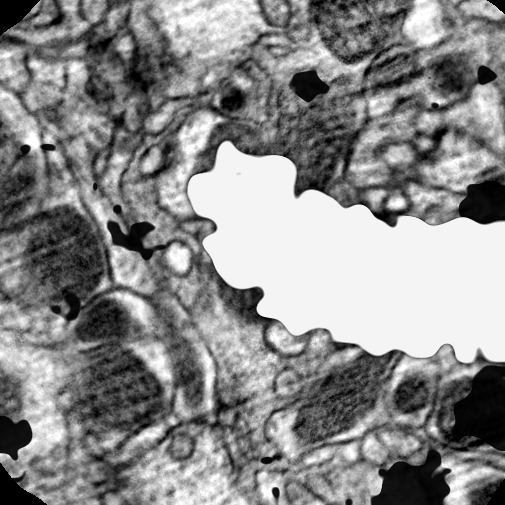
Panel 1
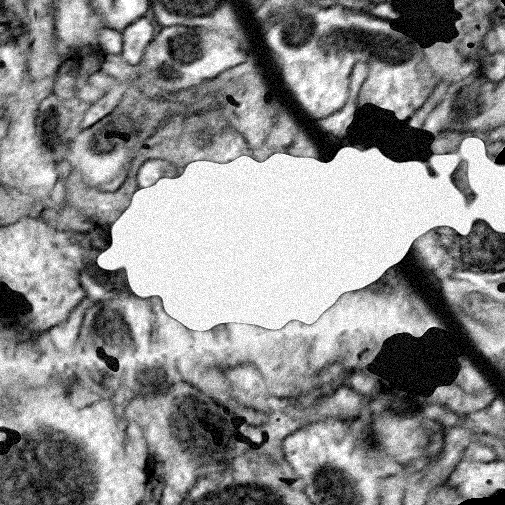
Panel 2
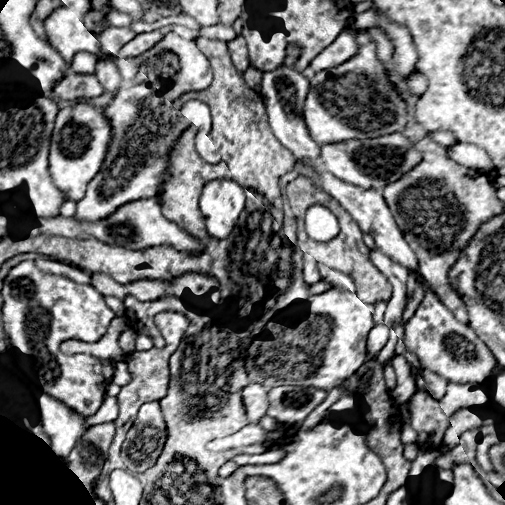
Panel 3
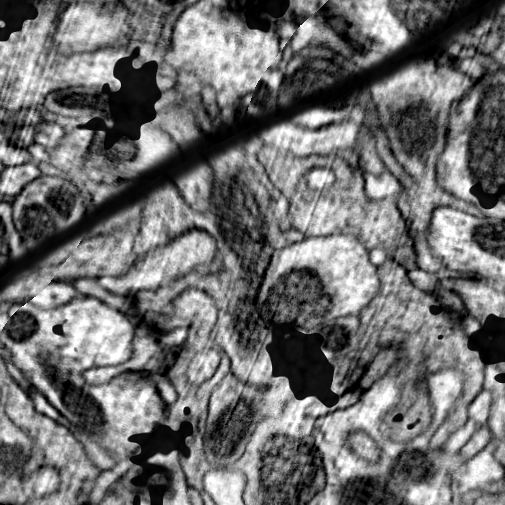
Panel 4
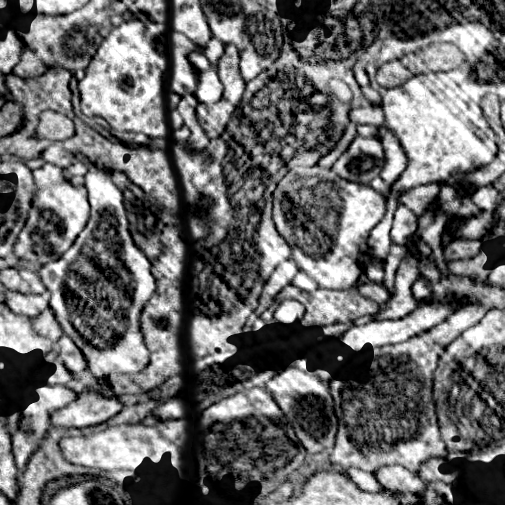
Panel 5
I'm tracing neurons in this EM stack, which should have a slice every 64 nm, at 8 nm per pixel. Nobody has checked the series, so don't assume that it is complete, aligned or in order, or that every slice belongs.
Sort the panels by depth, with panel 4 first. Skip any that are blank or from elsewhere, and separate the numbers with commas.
4, 2, 3, 1, 5

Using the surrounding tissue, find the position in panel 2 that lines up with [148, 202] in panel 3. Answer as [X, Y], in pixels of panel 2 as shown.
[233, 120]

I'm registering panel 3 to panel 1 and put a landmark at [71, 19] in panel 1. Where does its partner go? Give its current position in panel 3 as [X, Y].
[462, 462]

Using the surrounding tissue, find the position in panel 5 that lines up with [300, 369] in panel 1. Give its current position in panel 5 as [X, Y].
[161, 301]

